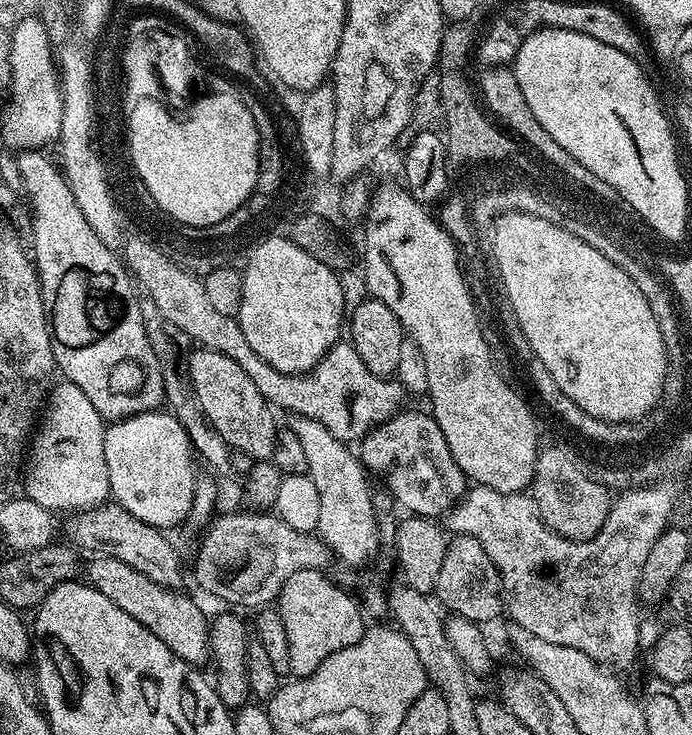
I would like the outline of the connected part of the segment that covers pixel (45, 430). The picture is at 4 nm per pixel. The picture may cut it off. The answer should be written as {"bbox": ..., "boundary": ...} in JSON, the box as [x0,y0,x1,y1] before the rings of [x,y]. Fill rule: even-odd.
{"bbox":[22,380,109,512],"boundary":[[[62,380],[49,389],[22,472],[22,490],[28,499],[53,512],[84,511],[105,503],[109,490],[106,470],[106,422],[78,386]]]}

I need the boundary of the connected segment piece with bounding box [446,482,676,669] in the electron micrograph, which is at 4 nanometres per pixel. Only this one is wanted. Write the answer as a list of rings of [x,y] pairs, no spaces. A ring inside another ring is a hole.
[[[669,482],[653,483],[651,486],[631,487],[627,491],[621,491],[612,501],[612,508],[608,511],[608,521],[594,534],[594,538],[589,540],[571,540],[546,526],[536,509],[536,503],[533,502],[531,495],[518,492],[499,492],[490,490],[481,484],[469,487],[454,507],[449,508],[446,513],[446,528],[449,533],[457,536],[469,536],[475,538],[477,542],[482,542],[482,550],[490,554],[490,562],[500,571],[500,583],[502,585],[502,600],[506,605],[506,612],[512,615],[510,618],[512,624],[522,626],[530,630],[530,634],[538,634],[538,638],[546,638],[546,642],[554,642],[558,646],[574,646],[582,654],[595,660],[597,664],[605,666],[615,666],[617,669],[628,667],[636,658],[636,652],[641,651],[638,630],[642,619],[641,613],[636,613],[636,604],[638,605],[638,593],[640,591],[640,575],[642,566],[646,566],[646,558],[650,558],[650,550],[654,542],[663,534],[664,529],[669,527],[672,511],[676,508],[676,488]]]

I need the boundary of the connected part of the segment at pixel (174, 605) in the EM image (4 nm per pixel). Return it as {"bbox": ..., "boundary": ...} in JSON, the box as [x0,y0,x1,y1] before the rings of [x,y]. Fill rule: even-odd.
{"bbox":[86,554,209,666],"boundary":[[[96,554],[89,560],[92,561],[89,564],[87,561],[86,564],[87,583],[106,594],[106,598],[110,598],[110,602],[114,602],[118,610],[126,610],[126,614],[142,622],[142,626],[146,626],[150,634],[158,634],[158,638],[162,638],[162,642],[166,642],[166,646],[170,646],[170,650],[174,650],[174,654],[178,654],[186,662],[200,666],[203,665],[203,660],[205,663],[209,659],[209,617],[204,617],[203,610],[190,597],[183,596],[183,591],[158,586],[150,582],[146,574],[126,566],[126,562],[113,556]]]}

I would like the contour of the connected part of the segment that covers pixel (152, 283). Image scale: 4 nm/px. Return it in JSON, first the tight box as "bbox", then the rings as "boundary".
{"bbox":[123,236,406,442],"boundary":[[[135,236],[125,239],[123,243],[124,265],[133,281],[142,290],[144,287],[143,293],[154,300],[165,322],[176,332],[178,330],[182,335],[189,336],[193,345],[221,352],[226,354],[226,358],[234,358],[234,362],[238,362],[238,366],[242,366],[242,370],[246,370],[246,374],[254,378],[258,394],[262,394],[269,405],[277,409],[285,408],[292,416],[305,416],[314,422],[322,422],[322,426],[326,426],[326,430],[330,430],[334,438],[345,442],[363,440],[370,429],[377,428],[405,407],[406,393],[400,381],[371,372],[348,342],[337,342],[311,372],[293,374],[274,370],[270,362],[254,354],[250,342],[246,342],[246,334],[242,334],[239,319],[220,313],[210,303],[206,286],[199,275],[195,276],[182,265],[175,264],[158,245]]]}

